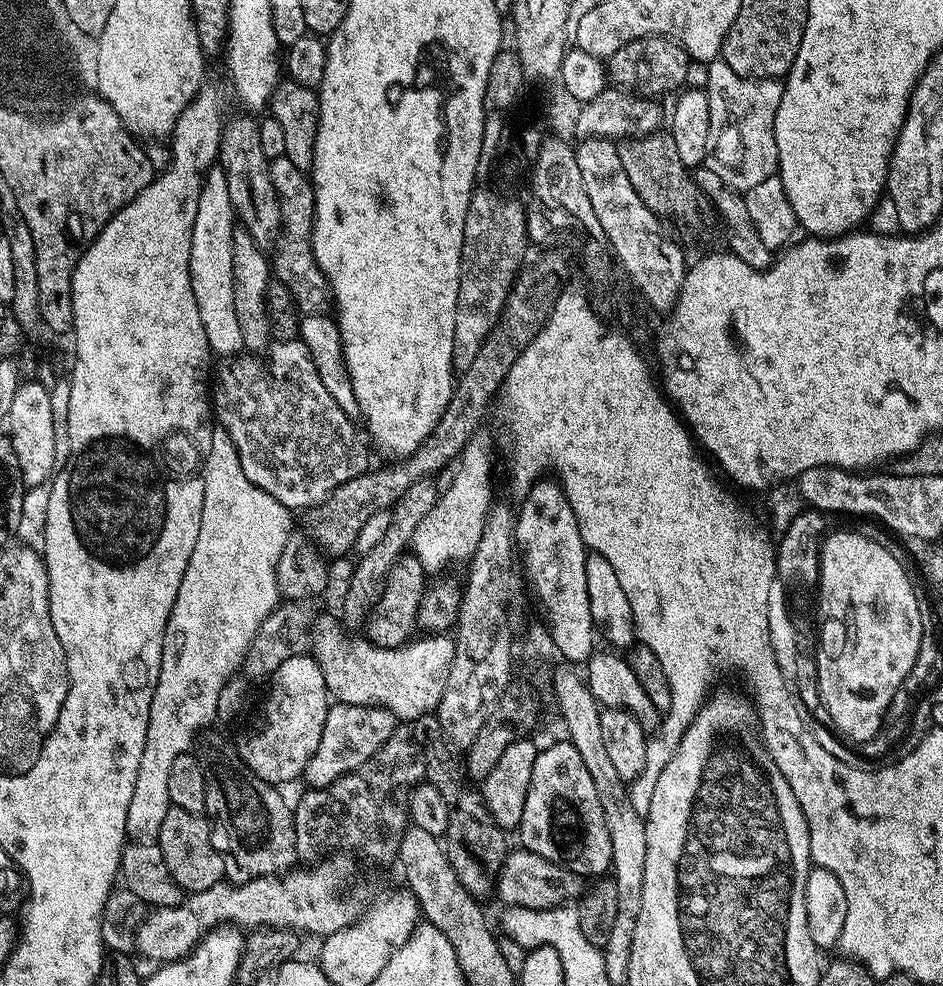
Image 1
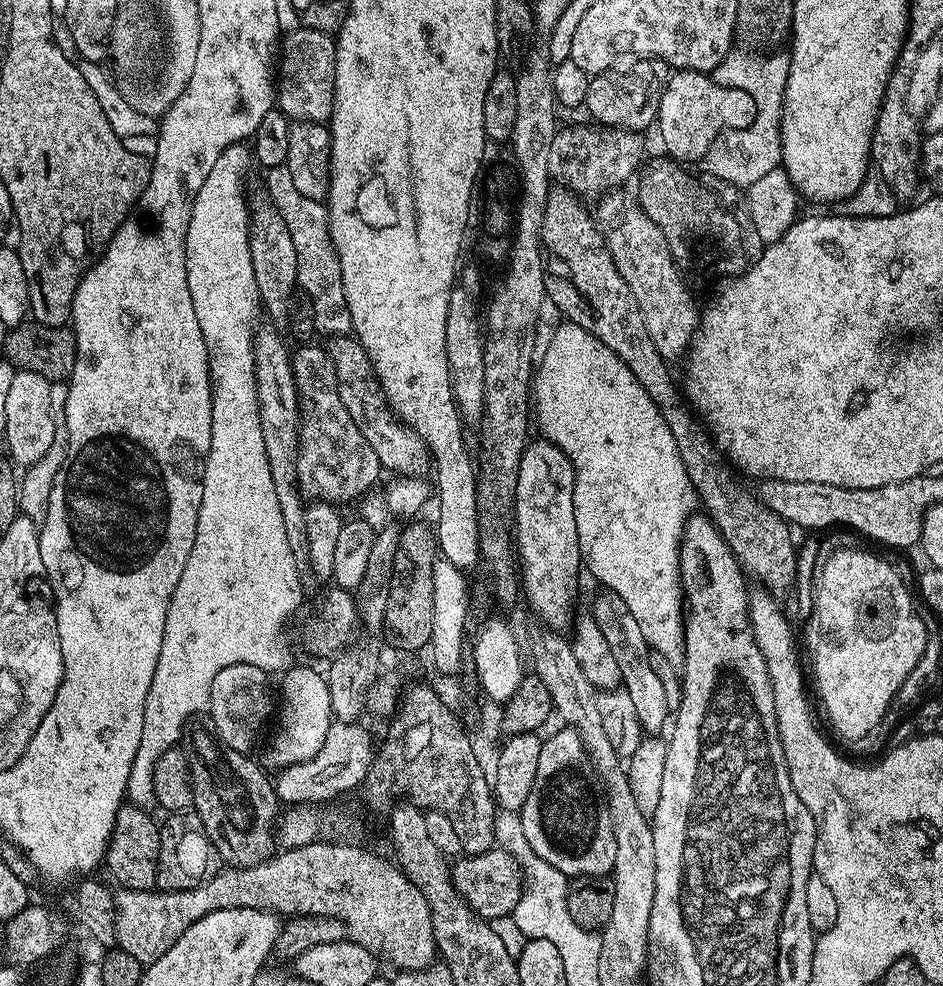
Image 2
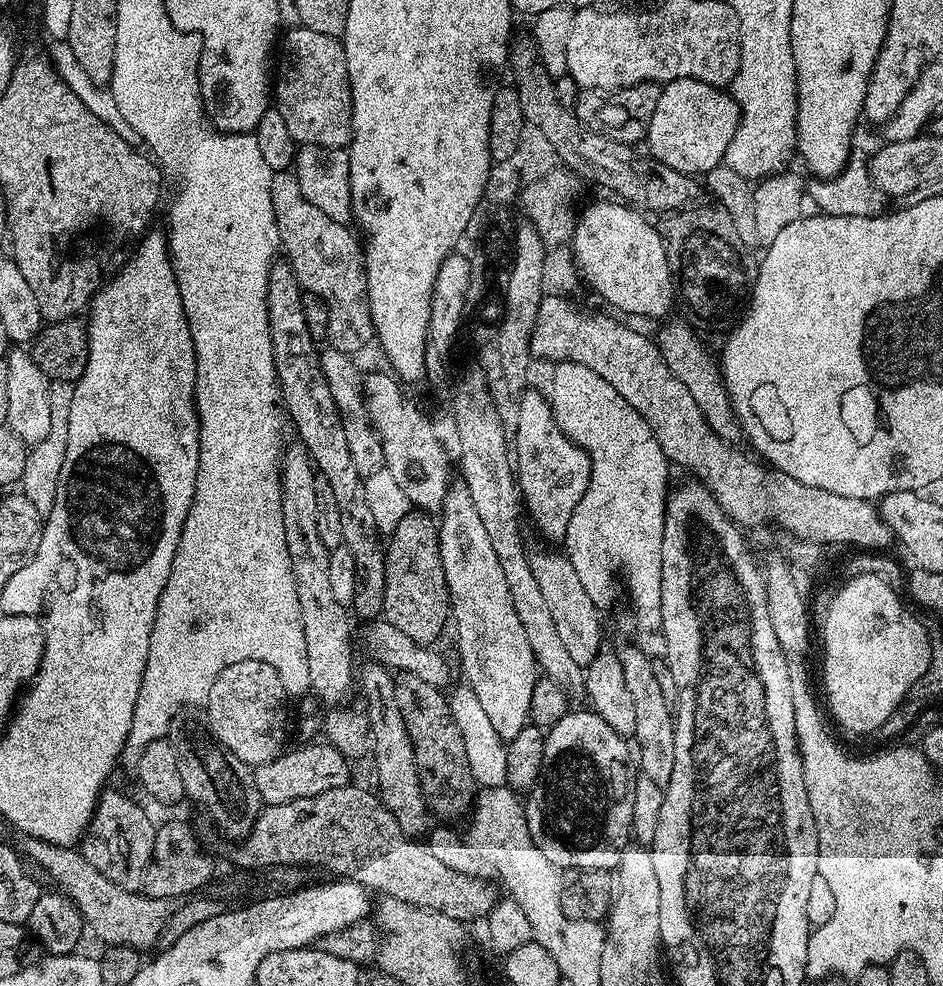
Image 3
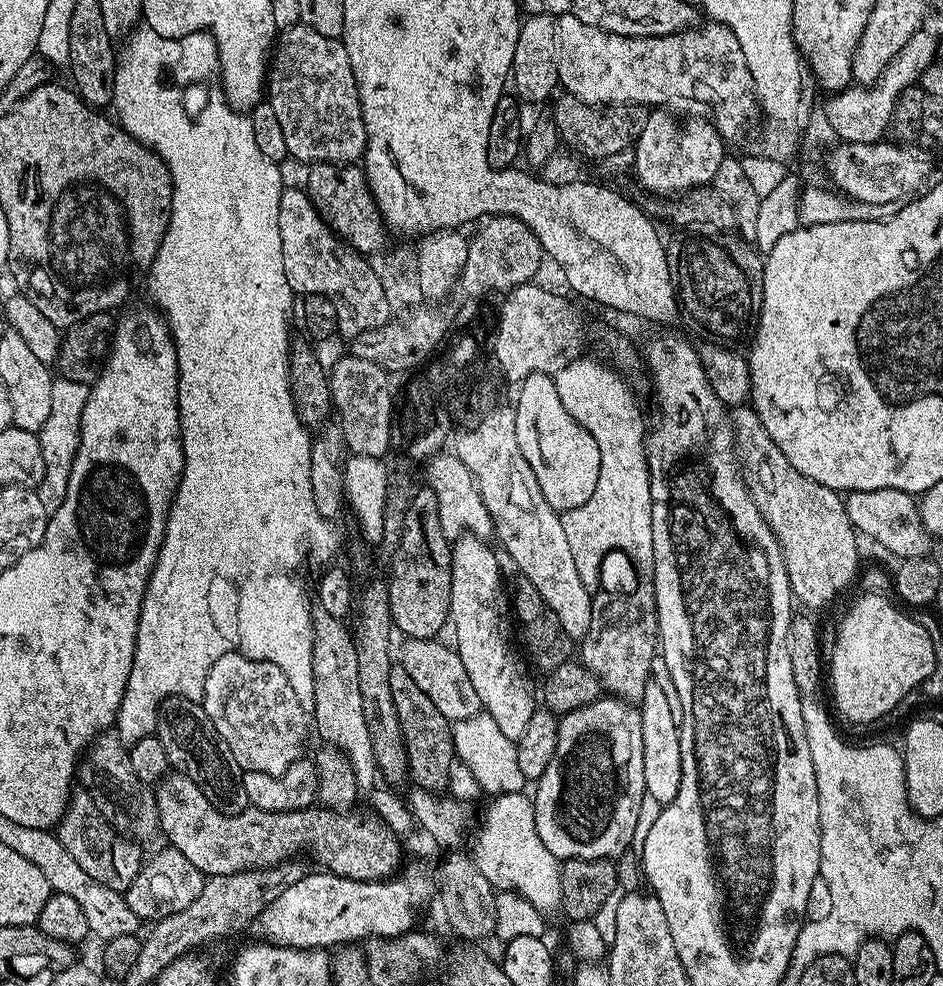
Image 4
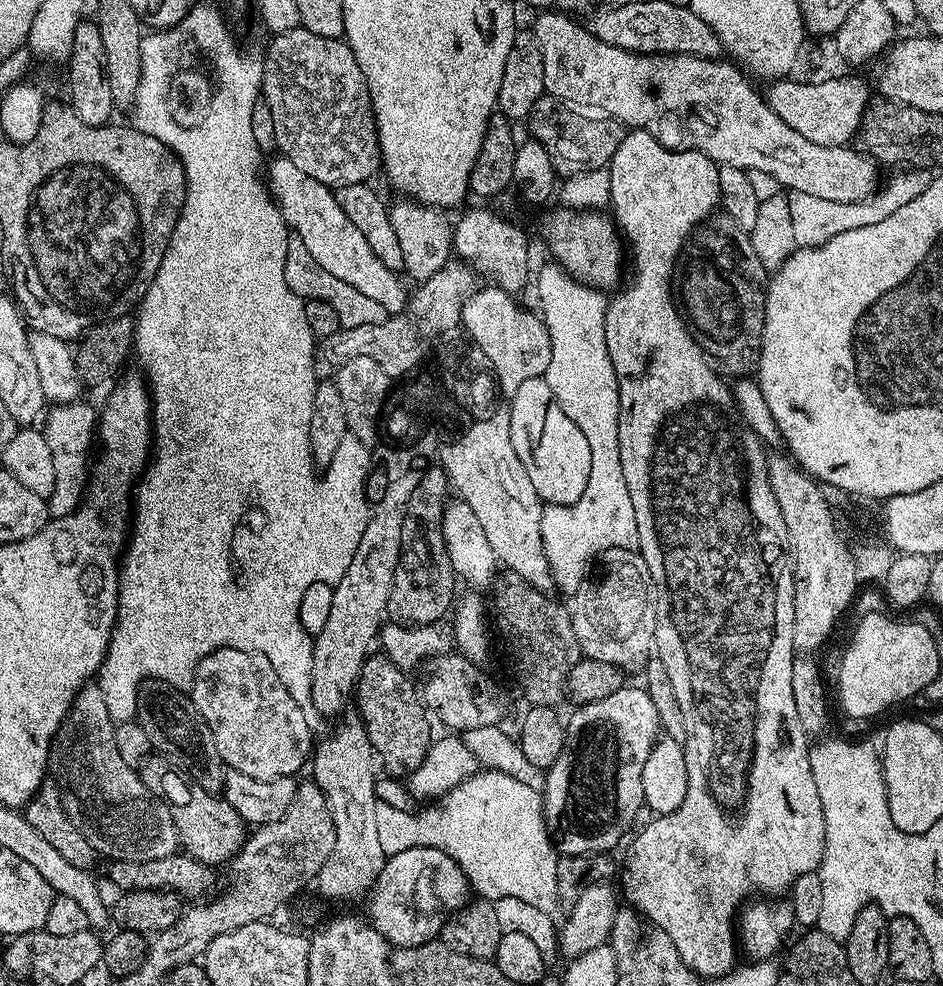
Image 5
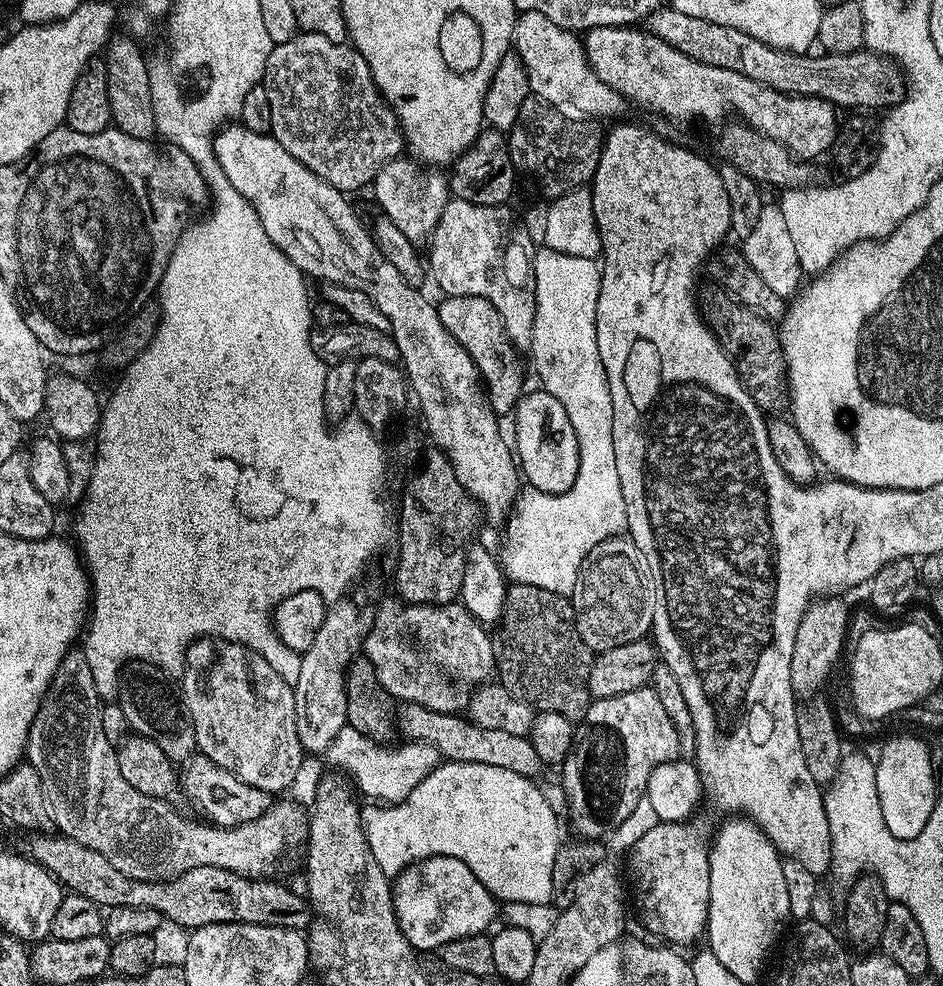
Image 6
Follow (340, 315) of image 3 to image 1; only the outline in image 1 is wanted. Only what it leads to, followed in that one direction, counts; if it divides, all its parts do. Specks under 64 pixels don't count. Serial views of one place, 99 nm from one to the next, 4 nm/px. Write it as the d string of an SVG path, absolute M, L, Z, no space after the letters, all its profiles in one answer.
M285 156L278 157L277 160L269 163L270 178L274 182L274 190L278 194L278 202L280 203L280 213L282 214L282 222L280 223L280 235L274 244L274 253L270 260L271 267L274 269L275 279L282 282L282 286L286 286L286 290L290 290L290 294L294 294L294 302L296 307L304 314L324 314L329 311L330 305L333 303L332 288L328 284L326 274L322 274L322 270L318 266L318 262L314 258L314 250L312 249L312 227L314 226L314 190L312 189L312 181L308 172L298 170L298 166L294 166L294 162L290 162L290 158Z

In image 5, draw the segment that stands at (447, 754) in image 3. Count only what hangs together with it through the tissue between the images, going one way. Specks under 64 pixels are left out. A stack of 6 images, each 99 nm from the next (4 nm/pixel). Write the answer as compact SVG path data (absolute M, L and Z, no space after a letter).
M369 654L361 666L354 689L355 699L360 699L358 715L364 721L373 753L388 763L388 768L392 771L389 773L396 778L407 777L420 767L434 741L434 733L428 725L429 709L408 676L411 675L398 667L389 656Z

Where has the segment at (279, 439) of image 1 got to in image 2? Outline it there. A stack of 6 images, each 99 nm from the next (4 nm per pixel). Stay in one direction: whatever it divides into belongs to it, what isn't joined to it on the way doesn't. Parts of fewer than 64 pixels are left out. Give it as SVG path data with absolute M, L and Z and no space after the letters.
M300 346L291 353L292 377L296 380L296 394L298 407L302 413L300 421L300 457L296 462L296 475L298 487L305 497L316 502L323 502L333 506L341 506L347 500L356 500L376 479L382 475L382 469L378 462L378 454L362 438L362 430L354 426L354 418L342 406L342 398L338 394L338 378L334 374L334 362L330 362L327 351L323 347L308 348L312 346Z

